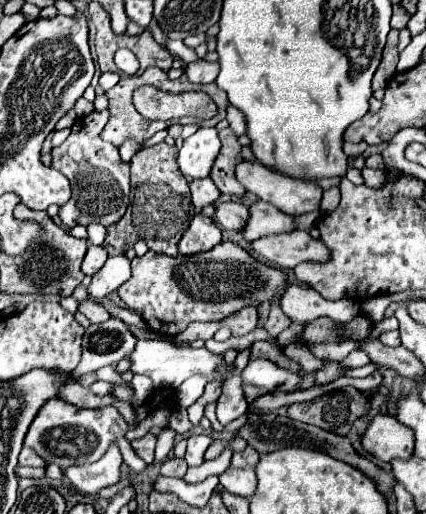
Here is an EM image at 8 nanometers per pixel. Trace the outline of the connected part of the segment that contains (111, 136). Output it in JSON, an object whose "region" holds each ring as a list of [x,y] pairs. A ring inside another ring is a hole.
{"region":[[[151,66],[151,68],[147,68],[143,74],[139,74],[139,76],[131,76],[131,78],[125,78],[125,80],[119,80],[111,90],[107,90],[111,118],[109,118],[107,126],[103,128],[103,132],[101,132],[101,138],[103,138],[105,142],[111,142],[115,148],[119,148],[127,138],[135,140],[135,142],[143,148],[147,139],[151,138],[155,133],[161,130],[168,129],[174,124],[173,121],[145,120],[145,118],[135,110],[135,106],[133,106],[133,102],[131,102],[131,94],[133,94],[133,90],[135,90],[135,88],[145,86],[145,84],[155,86],[157,90],[163,90],[163,92],[193,92],[193,90],[207,92],[207,94],[213,98],[213,102],[217,104],[217,108],[219,108],[217,116],[207,120],[208,126],[215,127],[219,123],[219,120],[223,120],[223,118],[225,118],[225,110],[227,110],[227,106],[229,106],[229,100],[227,100],[227,94],[225,94],[217,84],[191,84],[191,82],[187,80],[187,76],[185,76],[185,74],[183,74],[179,80],[173,80],[173,82],[171,82],[171,80],[167,80],[167,72],[163,72],[163,70],[161,70],[161,68],[157,68],[157,66]]]}

